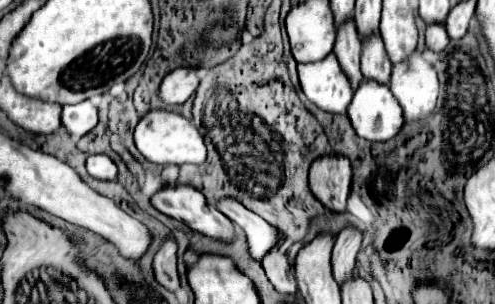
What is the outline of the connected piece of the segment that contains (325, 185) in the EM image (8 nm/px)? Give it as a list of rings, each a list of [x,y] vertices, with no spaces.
[[[321,157],[311,165],[309,187],[317,201],[333,213],[347,211],[351,165],[345,157]]]

